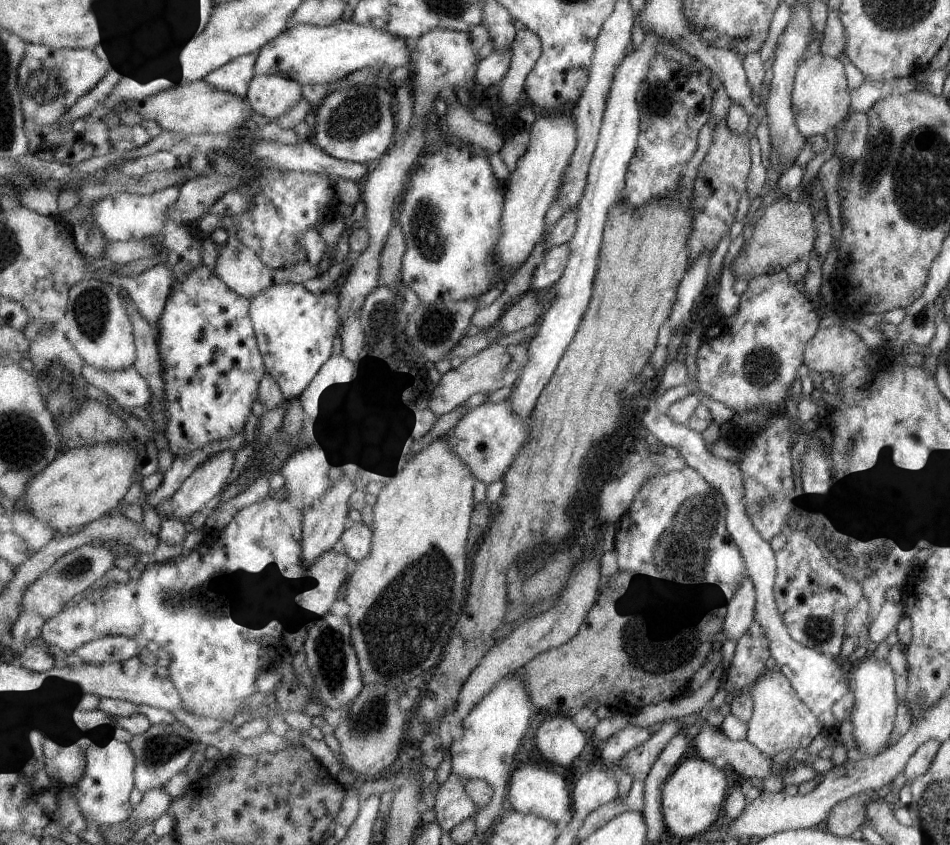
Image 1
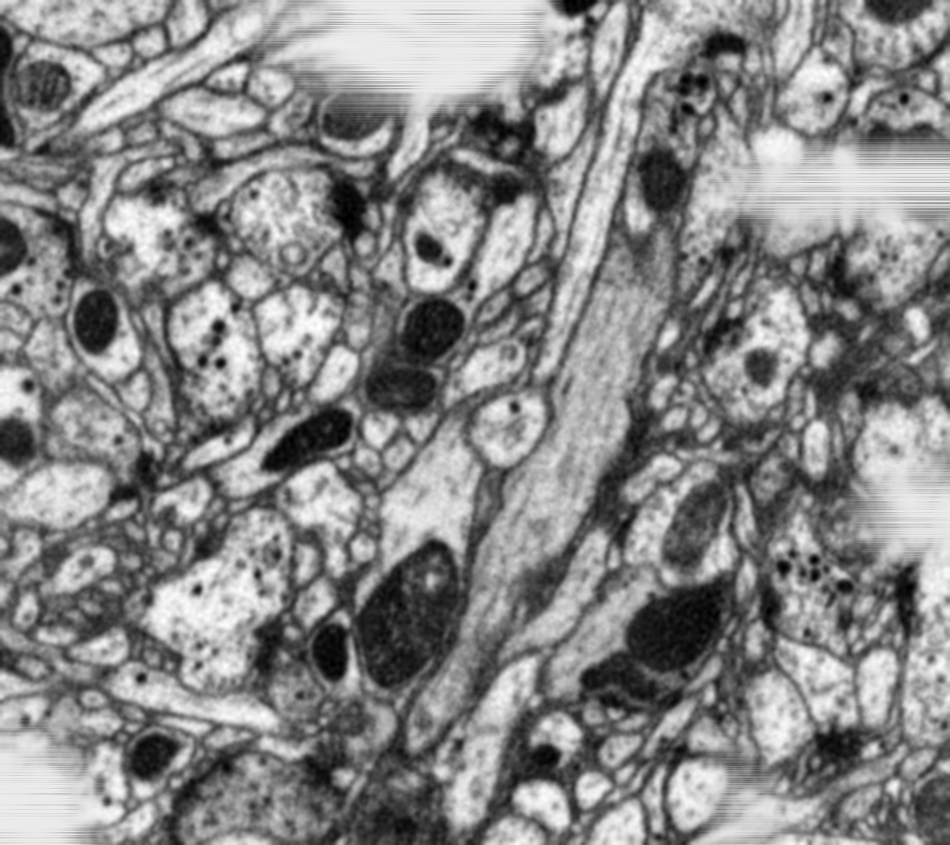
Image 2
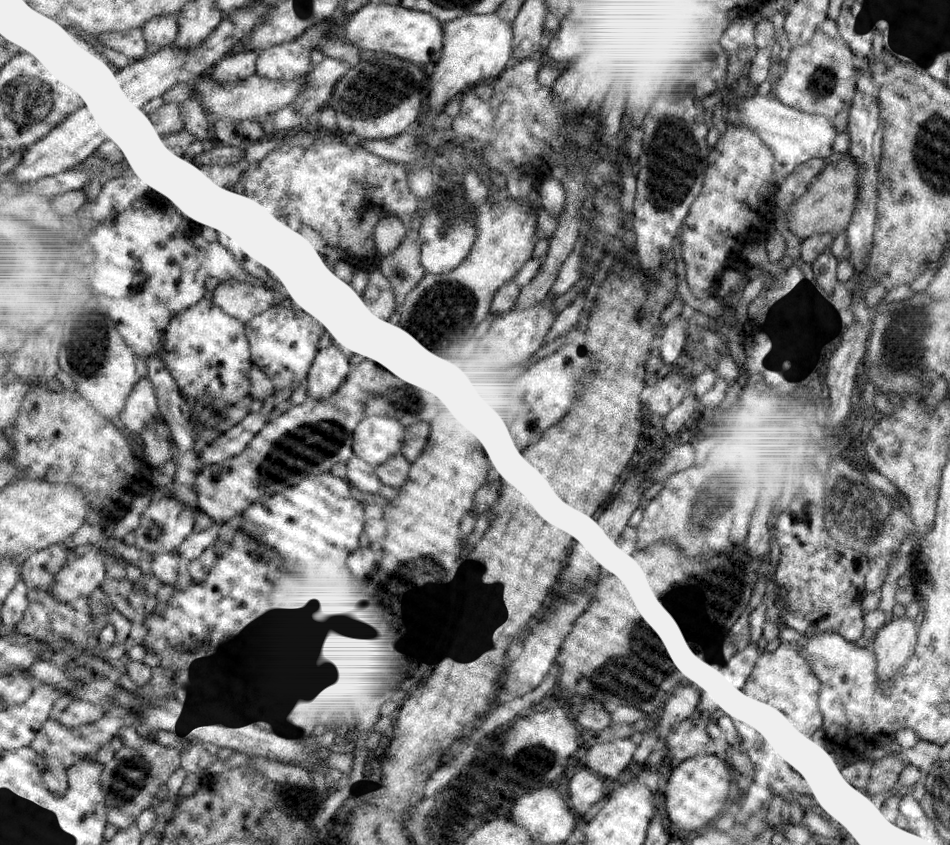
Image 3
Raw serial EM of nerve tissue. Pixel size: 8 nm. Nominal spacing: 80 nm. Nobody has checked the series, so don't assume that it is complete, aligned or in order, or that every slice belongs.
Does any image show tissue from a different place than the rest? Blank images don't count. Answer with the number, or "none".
none

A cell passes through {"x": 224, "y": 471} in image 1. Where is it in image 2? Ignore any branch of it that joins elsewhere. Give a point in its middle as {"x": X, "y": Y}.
{"x": 179, "y": 507}

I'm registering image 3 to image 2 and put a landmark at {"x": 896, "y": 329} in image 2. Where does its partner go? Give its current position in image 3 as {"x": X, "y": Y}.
{"x": 907, "y": 318}

